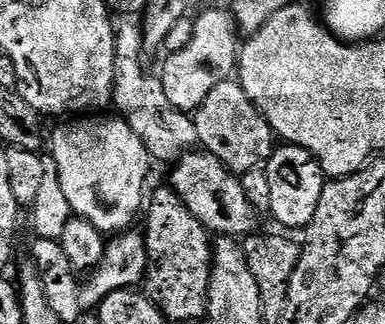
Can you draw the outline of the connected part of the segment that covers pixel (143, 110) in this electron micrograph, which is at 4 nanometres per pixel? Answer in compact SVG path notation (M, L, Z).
M117 28L114 36L114 97L113 106L118 106L117 114L144 141L146 152L151 160L170 159L177 161L198 143L198 134L193 118L189 114L176 109L168 101L164 93L164 86L157 74L146 72L146 63L142 60L144 48L142 46L142 28Z

